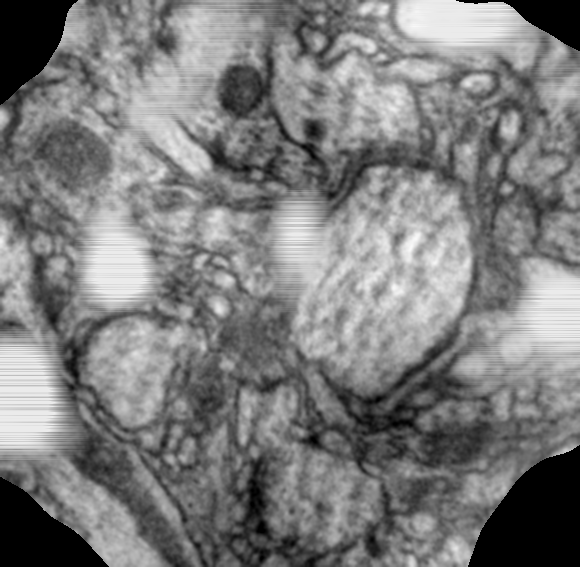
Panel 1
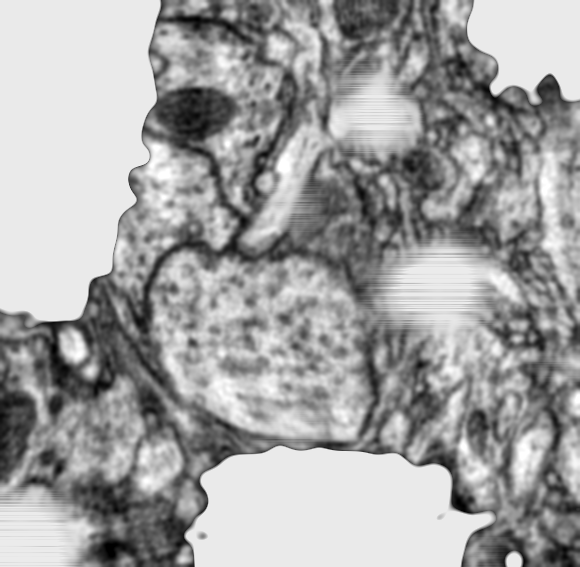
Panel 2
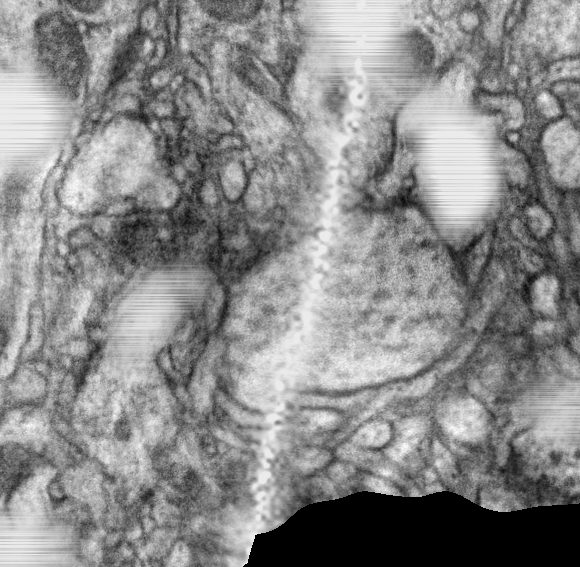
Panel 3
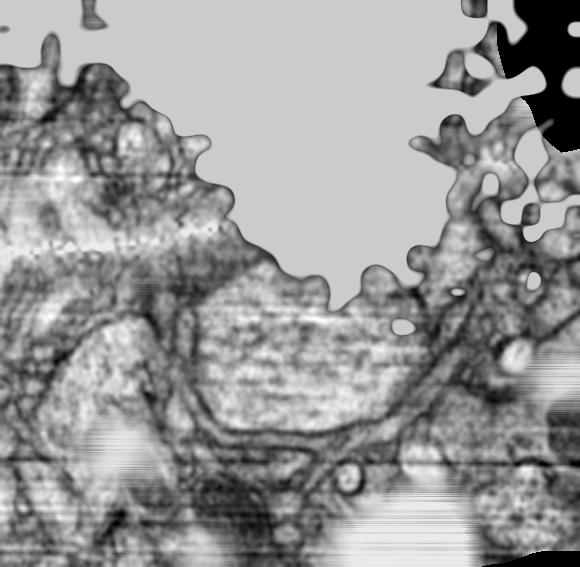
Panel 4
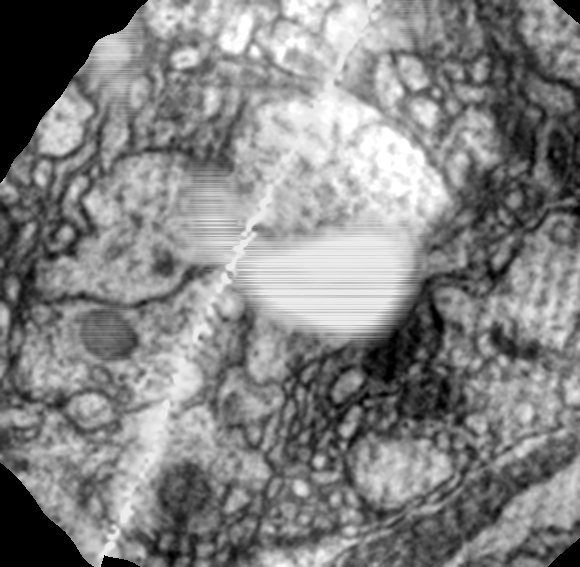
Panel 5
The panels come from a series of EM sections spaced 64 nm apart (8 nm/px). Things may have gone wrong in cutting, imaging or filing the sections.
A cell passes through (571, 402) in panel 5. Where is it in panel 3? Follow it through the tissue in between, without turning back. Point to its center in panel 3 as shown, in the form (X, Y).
(27, 386)

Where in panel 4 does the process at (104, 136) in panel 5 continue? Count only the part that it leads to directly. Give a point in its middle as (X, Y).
(495, 220)

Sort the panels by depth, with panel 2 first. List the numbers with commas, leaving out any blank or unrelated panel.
2, 4, 3, 1, 5

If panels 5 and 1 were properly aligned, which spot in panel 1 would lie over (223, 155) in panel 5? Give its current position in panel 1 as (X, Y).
(418, 164)

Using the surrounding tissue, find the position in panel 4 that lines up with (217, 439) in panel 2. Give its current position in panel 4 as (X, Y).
(358, 441)

